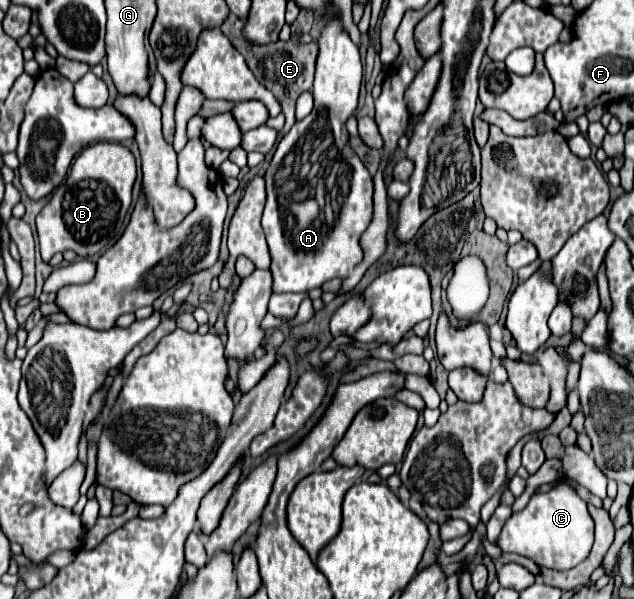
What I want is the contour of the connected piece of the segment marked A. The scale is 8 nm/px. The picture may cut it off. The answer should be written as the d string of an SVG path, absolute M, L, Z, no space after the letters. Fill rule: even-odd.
M330 19L322 35L318 39L320 53L316 61L316 79L314 79L314 109L308 117L282 137L276 147L276 153L266 169L266 193L268 201L264 207L262 227L266 233L266 241L272 255L272 277L274 277L274 293L298 293L322 287L326 281L334 277L346 279L352 269L362 263L364 249L360 245L360 237L370 227L374 217L374 183L366 165L358 159L348 143L346 121L354 115L358 107L358 93L362 83L362 63L358 47L350 41L346 33L342 33L342 25L338 19ZM308 203L314 205L314 213L308 213Z

